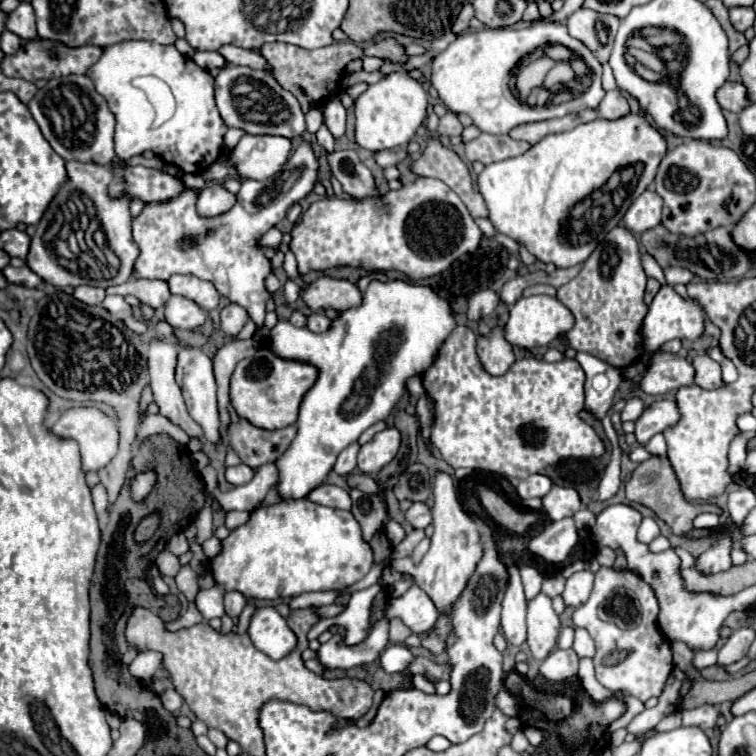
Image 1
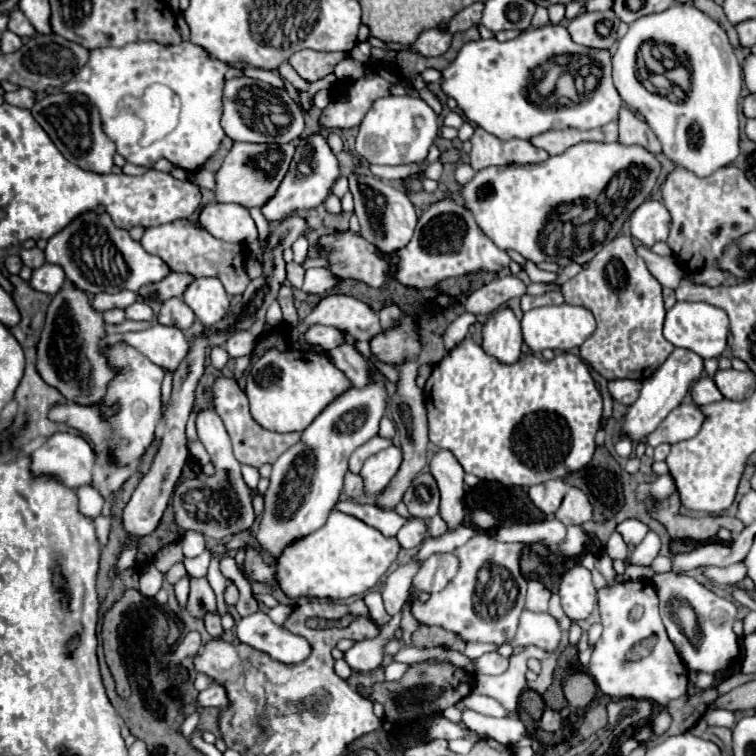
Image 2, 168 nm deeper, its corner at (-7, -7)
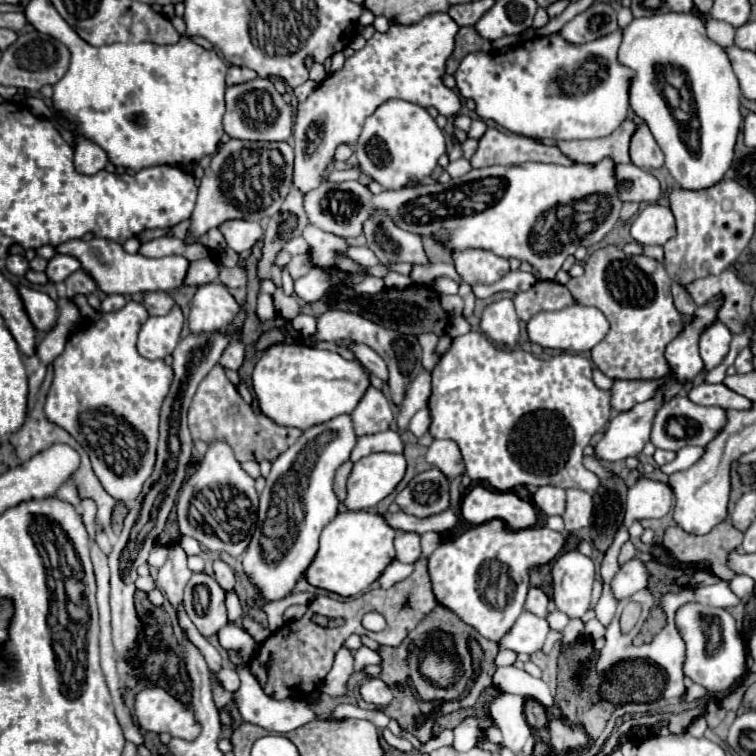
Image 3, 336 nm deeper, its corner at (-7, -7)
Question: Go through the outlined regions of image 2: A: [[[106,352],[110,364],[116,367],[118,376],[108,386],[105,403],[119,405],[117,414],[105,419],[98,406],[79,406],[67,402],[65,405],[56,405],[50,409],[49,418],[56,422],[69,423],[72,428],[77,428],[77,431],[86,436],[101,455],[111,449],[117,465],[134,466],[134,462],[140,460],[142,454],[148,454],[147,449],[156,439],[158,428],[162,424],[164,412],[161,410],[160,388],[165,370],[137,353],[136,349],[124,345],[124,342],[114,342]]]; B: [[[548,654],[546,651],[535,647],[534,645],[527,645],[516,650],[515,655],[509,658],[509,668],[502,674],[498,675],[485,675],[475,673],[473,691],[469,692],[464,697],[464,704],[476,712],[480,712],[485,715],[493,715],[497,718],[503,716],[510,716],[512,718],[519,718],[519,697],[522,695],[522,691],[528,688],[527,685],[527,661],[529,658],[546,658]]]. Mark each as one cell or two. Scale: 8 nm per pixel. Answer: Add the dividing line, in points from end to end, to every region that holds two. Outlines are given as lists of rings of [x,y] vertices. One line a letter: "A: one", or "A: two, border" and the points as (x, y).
A: one
B: two, border (473, 691), (494, 697), (507, 712)

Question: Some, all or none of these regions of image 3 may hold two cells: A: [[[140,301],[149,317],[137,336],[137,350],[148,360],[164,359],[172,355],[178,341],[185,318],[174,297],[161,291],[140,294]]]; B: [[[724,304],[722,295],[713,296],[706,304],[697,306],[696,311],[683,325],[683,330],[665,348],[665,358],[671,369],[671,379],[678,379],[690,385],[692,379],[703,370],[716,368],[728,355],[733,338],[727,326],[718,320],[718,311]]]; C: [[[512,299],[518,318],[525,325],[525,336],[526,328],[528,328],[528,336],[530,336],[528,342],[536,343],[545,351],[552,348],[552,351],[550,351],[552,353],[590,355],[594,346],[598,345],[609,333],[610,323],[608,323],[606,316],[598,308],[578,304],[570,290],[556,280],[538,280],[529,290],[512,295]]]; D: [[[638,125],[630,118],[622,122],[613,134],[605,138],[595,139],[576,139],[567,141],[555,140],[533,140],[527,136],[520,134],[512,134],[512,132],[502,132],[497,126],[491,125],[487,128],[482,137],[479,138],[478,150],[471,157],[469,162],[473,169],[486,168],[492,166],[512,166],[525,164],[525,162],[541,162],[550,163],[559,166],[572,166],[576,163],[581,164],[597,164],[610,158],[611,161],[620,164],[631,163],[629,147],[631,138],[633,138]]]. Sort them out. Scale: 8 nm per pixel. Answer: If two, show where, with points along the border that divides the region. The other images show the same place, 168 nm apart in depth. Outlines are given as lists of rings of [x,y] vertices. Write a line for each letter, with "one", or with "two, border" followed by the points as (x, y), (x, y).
A: two, border (176, 304), (165, 314), (149, 316)
B: two, border (717, 320), (699, 337), (698, 355), (702, 360), (703, 369)
C: two, border (577, 303), (557, 310), (538, 312), (525, 325)
D: two, border (541, 142), (556, 145), (576, 162)

